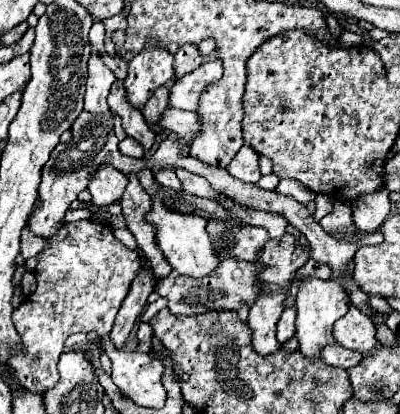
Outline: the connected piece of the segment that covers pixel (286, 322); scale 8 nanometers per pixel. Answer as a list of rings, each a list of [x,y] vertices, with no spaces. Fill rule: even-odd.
[[[295,307],[285,309],[279,323],[277,323],[277,339],[279,343],[289,341],[295,335]]]

